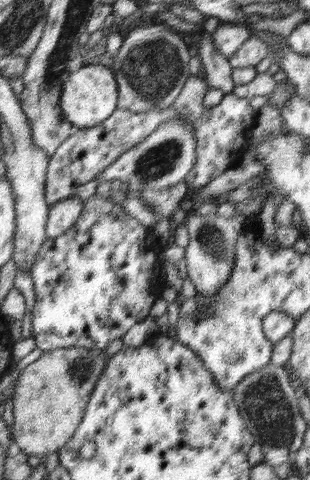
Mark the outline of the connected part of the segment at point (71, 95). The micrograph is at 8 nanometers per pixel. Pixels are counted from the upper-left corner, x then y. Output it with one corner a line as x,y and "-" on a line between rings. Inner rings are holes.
98,64
78,67
63,84
60,108
63,117
76,129
92,128
106,120
117,109
118,83
112,69

